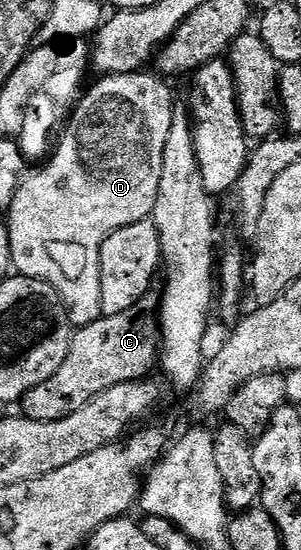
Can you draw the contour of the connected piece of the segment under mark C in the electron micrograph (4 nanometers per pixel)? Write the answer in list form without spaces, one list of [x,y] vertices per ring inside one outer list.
[[[144,297],[134,307],[125,309],[125,313],[103,315],[97,321],[78,328],[71,336],[71,352],[61,361],[61,369],[49,377],[49,381],[39,383],[37,389],[29,389],[29,393],[21,401],[22,414],[33,421],[51,421],[65,417],[69,413],[77,413],[81,405],[93,401],[97,393],[109,389],[113,385],[128,383],[134,379],[150,376],[151,366],[156,366],[161,355],[161,332],[157,322],[157,303],[151,297]]]

